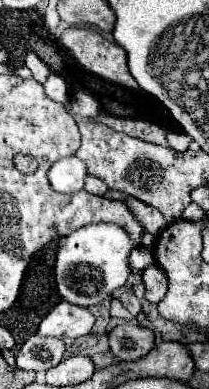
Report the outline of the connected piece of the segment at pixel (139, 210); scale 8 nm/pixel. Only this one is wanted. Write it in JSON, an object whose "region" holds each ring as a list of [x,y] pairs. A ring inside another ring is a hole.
{"region":[[[108,191],[104,197],[106,197],[106,199],[124,201],[126,207],[132,211],[132,215],[140,221],[140,225],[142,225],[142,229],[144,229],[146,233],[158,235],[158,233],[168,225],[166,219],[164,219],[164,215],[162,215],[158,209],[154,209],[154,207],[150,207],[150,205],[144,205],[142,201],[136,201],[134,197],[128,197],[128,195],[118,193],[118,191]]]}

